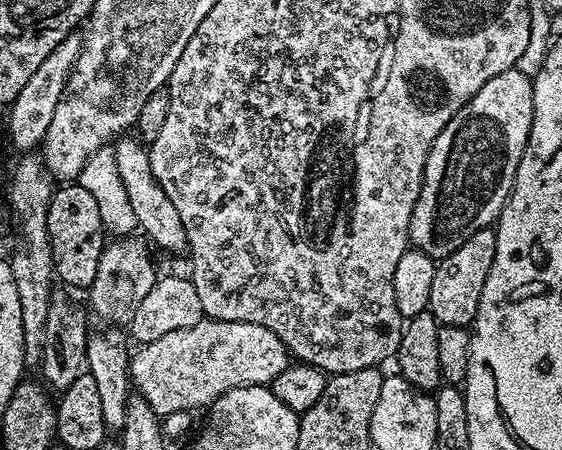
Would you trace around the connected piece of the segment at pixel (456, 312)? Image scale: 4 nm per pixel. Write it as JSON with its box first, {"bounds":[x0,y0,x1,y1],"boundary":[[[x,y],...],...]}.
{"bounds":[428,228,496,327],"boundary":[[[489,228],[476,231],[476,235],[460,243],[456,251],[435,264],[428,311],[438,320],[439,325],[466,327],[473,322],[480,307],[480,295],[484,291],[488,271],[492,271],[492,259],[496,259],[496,232]]]}

